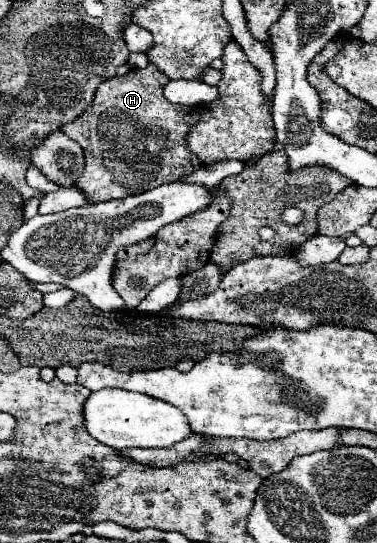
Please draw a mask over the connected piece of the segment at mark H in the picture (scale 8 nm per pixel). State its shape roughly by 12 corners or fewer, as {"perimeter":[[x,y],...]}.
{"perimeter":[[155,65],[97,87],[61,131],[85,151],[91,203],[201,167],[195,105]]}

